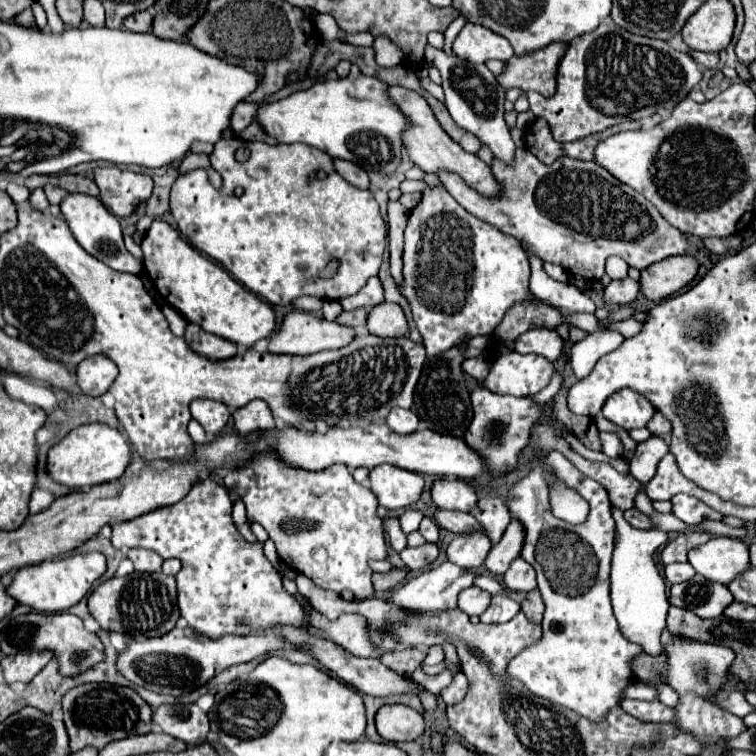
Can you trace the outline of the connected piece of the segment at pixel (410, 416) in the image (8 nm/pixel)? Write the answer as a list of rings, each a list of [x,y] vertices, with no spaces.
[[[395,407],[389,417],[387,417],[387,425],[399,433],[399,435],[409,435],[409,433],[415,433],[417,431],[417,425],[419,425],[419,419],[413,411],[407,411],[407,409],[399,409]]]

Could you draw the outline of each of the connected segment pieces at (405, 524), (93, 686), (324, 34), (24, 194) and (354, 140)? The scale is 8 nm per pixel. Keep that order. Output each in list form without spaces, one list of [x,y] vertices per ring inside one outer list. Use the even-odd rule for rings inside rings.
[[[407,509],[399,519],[401,519],[403,531],[405,531],[405,533],[411,533],[411,531],[419,529],[419,523],[421,523],[421,519],[423,519],[423,513],[417,511],[417,509]]]
[[[87,683],[73,687],[69,693],[65,693],[63,721],[69,733],[71,751],[81,751],[87,745],[103,749],[111,741],[149,733],[153,721],[153,709],[131,687],[119,687],[109,683]]]
[[[317,14],[314,25],[323,40],[332,41],[339,38],[340,29],[331,15]]]
[[[9,183],[9,185],[7,185],[7,193],[9,193],[9,197],[11,197],[15,203],[25,203],[25,201],[29,201],[29,197],[31,197],[31,191],[29,191],[25,185],[17,185],[17,183]]]
[[[352,64],[351,73],[343,79],[317,81],[309,89],[301,89],[301,91],[295,91],[295,93],[291,93],[289,97],[281,99],[281,101],[261,105],[255,119],[261,123],[265,133],[275,137],[279,143],[307,143],[311,147],[317,147],[317,149],[325,151],[329,157],[339,157],[339,159],[353,161],[359,167],[363,167],[367,173],[377,171],[377,173],[383,173],[383,175],[393,175],[401,165],[401,151],[405,147],[403,145],[403,133],[409,129],[411,123],[409,123],[407,115],[403,115],[403,111],[389,97],[387,89],[389,89],[389,85],[385,81],[381,81],[379,77],[363,75],[359,71],[359,67]],[[377,137],[383,137],[389,145],[391,159],[387,163],[379,155],[377,141],[375,141]]]

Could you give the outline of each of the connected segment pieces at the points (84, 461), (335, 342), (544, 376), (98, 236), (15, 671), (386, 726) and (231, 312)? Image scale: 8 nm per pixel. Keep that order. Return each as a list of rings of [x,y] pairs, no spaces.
[[[93,423],[93,425],[81,425],[73,429],[57,445],[49,449],[47,473],[55,483],[65,485],[73,491],[81,491],[119,479],[125,467],[129,465],[129,461],[131,461],[131,447],[127,435],[109,425]]]
[[[289,311],[281,331],[271,337],[269,351],[309,355],[323,349],[341,349],[355,339],[355,329],[315,317],[307,311]]]
[[[517,351],[497,353],[489,375],[481,381],[485,389],[497,395],[535,395],[551,381],[553,363],[539,355],[521,355]]]
[[[69,193],[63,201],[61,201],[61,213],[71,229],[71,233],[75,235],[75,239],[79,241],[79,245],[93,257],[97,257],[99,261],[105,261],[109,267],[113,267],[115,271],[125,271],[125,273],[135,273],[139,275],[139,263],[137,259],[133,259],[133,255],[129,255],[129,251],[123,245],[123,237],[121,237],[121,227],[119,221],[113,213],[109,213],[103,203],[97,197],[91,195],[83,195],[83,193]]]
[[[11,655],[1,659],[1,671],[5,683],[29,683],[47,663],[51,655]]]
[[[385,705],[375,715],[377,733],[385,741],[415,741],[423,729],[423,715],[407,705]]]
[[[155,219],[141,243],[145,255],[145,269],[159,295],[175,307],[189,323],[201,325],[207,333],[223,337],[235,345],[253,347],[255,341],[271,337],[275,331],[275,311],[261,301],[255,293],[247,291],[241,283],[193,249],[169,223]]]

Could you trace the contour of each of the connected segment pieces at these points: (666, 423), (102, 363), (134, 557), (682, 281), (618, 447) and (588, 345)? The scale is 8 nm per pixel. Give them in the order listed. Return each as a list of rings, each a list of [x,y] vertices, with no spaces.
[[[655,413],[653,419],[647,423],[647,429],[653,433],[653,435],[663,435],[663,433],[669,433],[671,431],[671,421],[661,415],[661,413]]]
[[[93,355],[77,367],[77,387],[81,393],[101,397],[117,377],[117,365],[105,355]]]
[[[131,549],[127,553],[127,557],[133,561],[135,569],[141,571],[141,573],[155,573],[155,571],[161,571],[161,565],[163,565],[163,559],[149,551],[149,549]]]
[[[677,255],[663,259],[659,263],[653,263],[645,271],[641,271],[641,293],[649,301],[663,301],[671,295],[675,295],[679,289],[689,285],[697,275],[699,263],[691,255]]]
[[[599,431],[599,439],[601,439],[601,451],[611,457],[617,459],[623,455],[623,441],[617,433],[609,433],[609,431]]]
[[[601,331],[601,333],[591,333],[583,341],[573,343],[569,349],[569,363],[573,367],[573,373],[577,379],[585,379],[595,363],[601,359],[601,355],[613,351],[623,337],[615,331]]]

